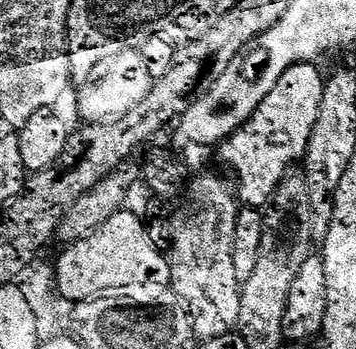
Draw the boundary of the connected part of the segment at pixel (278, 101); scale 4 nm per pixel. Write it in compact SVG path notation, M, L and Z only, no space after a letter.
M311 62L289 68L254 115L229 137L230 149L226 152L226 160L242 171L240 200L245 207L247 204L250 208L265 209L293 169L290 167L297 160L298 163L305 161L326 89L324 76L322 80L318 67L317 63Z

